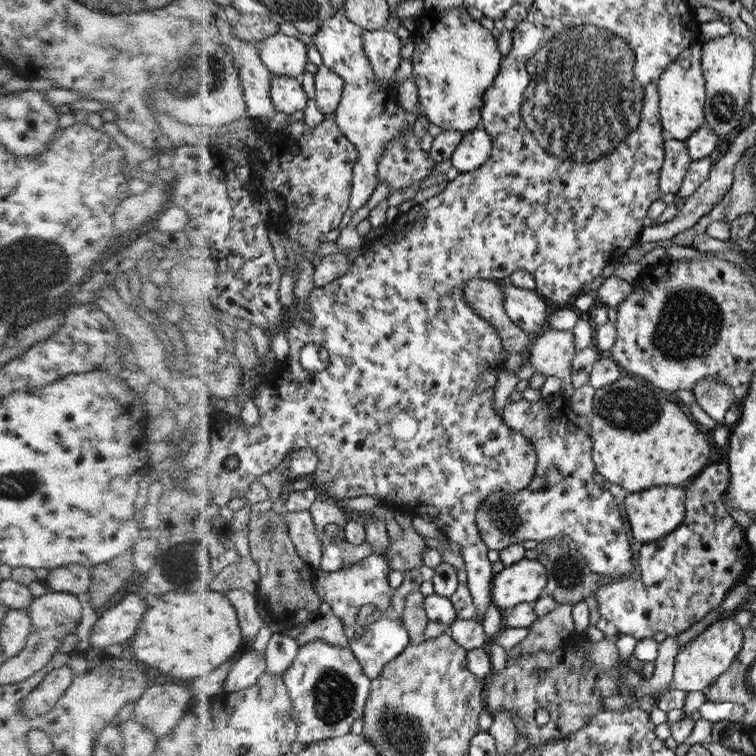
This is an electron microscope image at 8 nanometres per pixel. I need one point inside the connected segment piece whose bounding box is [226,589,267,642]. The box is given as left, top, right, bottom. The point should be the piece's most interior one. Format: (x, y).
(248, 603)

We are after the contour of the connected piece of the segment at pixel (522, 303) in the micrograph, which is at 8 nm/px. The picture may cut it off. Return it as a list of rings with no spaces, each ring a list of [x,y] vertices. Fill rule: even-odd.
[[[510,283],[502,285],[501,289],[505,296],[505,311],[514,324],[520,325],[533,338],[548,330],[548,310],[538,292]]]

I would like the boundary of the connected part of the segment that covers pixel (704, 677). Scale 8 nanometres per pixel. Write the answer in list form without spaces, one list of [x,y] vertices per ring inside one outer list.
[[[724,619],[710,624],[692,642],[679,648],[674,660],[674,680],[671,682],[672,689],[684,692],[705,692],[717,682],[732,666],[733,660],[744,647],[744,628],[740,627],[734,620]]]

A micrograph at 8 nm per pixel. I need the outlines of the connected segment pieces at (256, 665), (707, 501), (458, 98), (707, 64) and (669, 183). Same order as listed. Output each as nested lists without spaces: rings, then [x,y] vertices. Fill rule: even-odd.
[[[254,650],[244,651],[224,684],[224,692],[233,693],[256,686],[268,671],[268,665],[266,654]]]
[[[714,463],[701,470],[701,475],[684,487],[685,520],[676,531],[661,539],[644,542],[638,550],[634,572],[610,578],[605,585],[600,585],[593,596],[598,602],[600,619],[608,621],[614,632],[632,636],[636,641],[656,638],[659,635],[678,637],[692,624],[700,622],[710,610],[718,608],[724,600],[724,594],[732,584],[744,583],[748,574],[755,568],[754,548],[745,539],[745,531],[730,516],[725,507],[724,498],[728,490],[731,472],[726,470],[726,463]]]
[[[466,6],[458,8],[443,9],[442,17],[432,21],[419,21],[413,28],[413,39],[416,47],[413,54],[413,74],[420,87],[421,114],[425,114],[429,122],[441,127],[443,130],[460,130],[466,134],[468,130],[473,130],[481,125],[481,106],[483,94],[489,89],[497,78],[504,58],[499,48],[496,48],[496,38],[490,34],[491,30],[484,28],[480,22],[470,20],[470,30],[460,30],[454,32],[452,26],[446,22],[450,20],[446,14],[450,12],[462,12],[466,14]]]
[[[730,33],[701,43],[701,68],[706,68],[705,88],[710,88],[710,104],[705,104],[705,123],[716,136],[728,135],[740,124],[750,98],[750,78],[754,72],[754,48],[748,39]]]
[[[666,141],[665,166],[661,170],[660,177],[660,194],[676,195],[679,193],[693,162],[693,158],[689,154],[689,147],[684,141]]]

